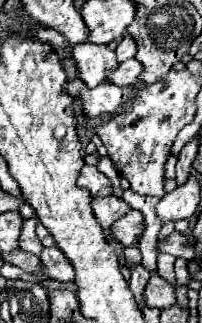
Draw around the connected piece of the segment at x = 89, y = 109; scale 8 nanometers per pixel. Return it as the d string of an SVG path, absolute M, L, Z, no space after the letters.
M67 78L65 92L69 92L71 98L81 98L83 112L87 118L117 114L131 100L131 90L123 90L111 82L99 84L97 88L85 88L81 80Z

